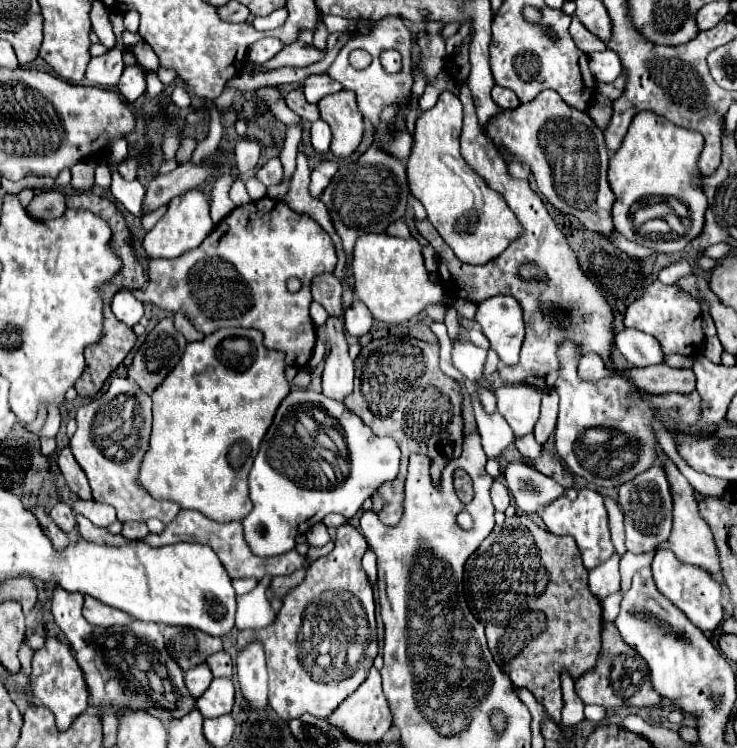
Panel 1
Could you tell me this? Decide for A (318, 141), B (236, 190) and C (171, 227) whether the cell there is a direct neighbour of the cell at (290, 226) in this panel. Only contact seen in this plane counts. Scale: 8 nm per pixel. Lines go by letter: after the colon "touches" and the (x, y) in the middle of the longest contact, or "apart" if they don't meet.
A: apart
B: touches (244, 204)
C: touches (185, 251)

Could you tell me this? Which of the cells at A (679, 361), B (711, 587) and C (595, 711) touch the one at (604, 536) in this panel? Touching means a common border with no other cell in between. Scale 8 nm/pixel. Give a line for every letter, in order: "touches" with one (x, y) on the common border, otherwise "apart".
A: apart
B: apart
C: apart

